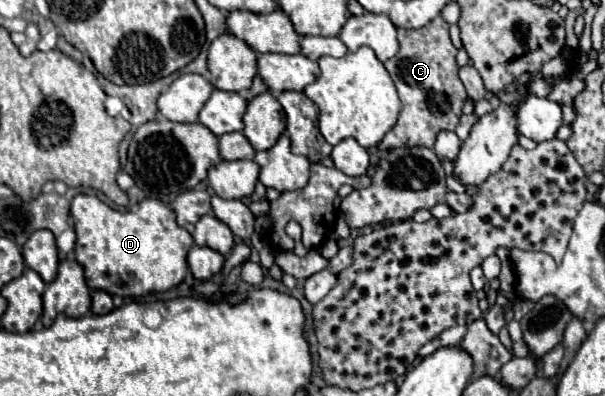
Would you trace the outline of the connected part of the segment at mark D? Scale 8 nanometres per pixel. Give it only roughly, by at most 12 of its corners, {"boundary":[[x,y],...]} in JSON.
{"boundary":[[158,198],[118,212],[72,200],[86,284],[166,292],[194,246]]}

